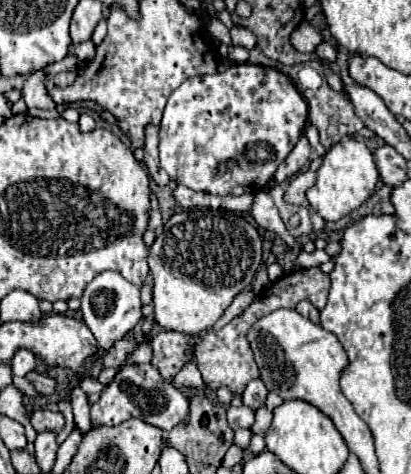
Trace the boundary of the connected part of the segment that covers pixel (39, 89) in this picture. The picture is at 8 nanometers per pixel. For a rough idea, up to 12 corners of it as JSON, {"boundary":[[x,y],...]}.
{"boundary":[[46,70],[32,72],[22,88],[28,108],[56,108],[44,80]]}

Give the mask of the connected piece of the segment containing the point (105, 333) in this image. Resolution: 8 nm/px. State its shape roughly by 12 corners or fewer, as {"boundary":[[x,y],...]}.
{"boundary":[[118,272],[86,286],[80,310],[108,350],[142,318],[140,290]]}

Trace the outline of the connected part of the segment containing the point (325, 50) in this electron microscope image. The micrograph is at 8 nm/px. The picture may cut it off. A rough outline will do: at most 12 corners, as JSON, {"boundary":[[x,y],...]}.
{"boundary":[[320,42],[314,52],[328,62],[336,60],[336,46]]}

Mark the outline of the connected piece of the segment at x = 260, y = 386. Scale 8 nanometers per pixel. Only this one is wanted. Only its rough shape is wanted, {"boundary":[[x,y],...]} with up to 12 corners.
{"boundary":[[256,378],[246,386],[242,400],[258,410],[266,404],[264,382]]}

